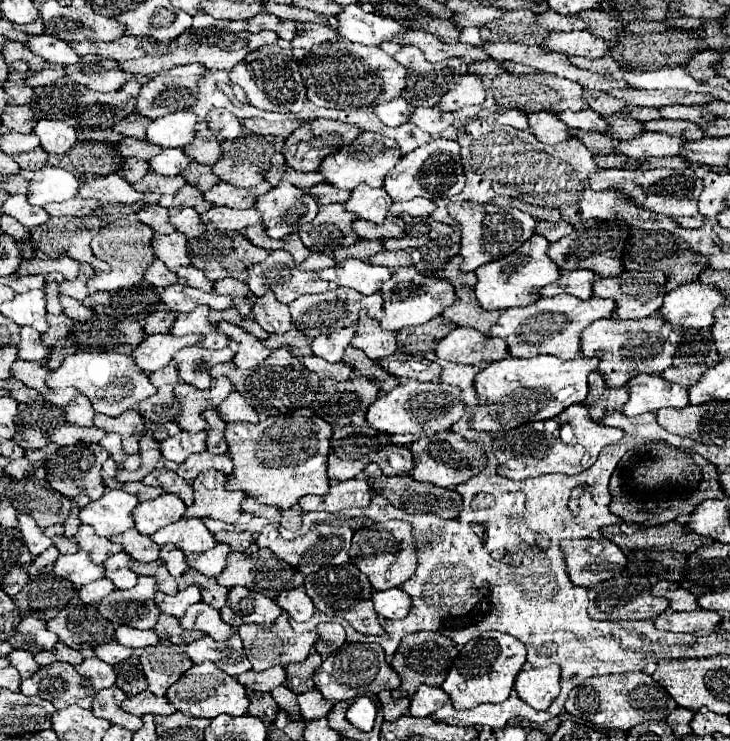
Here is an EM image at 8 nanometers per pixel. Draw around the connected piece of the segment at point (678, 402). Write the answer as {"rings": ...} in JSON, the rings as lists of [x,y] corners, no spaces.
{"rings":[[[637,374],[627,382],[629,400],[621,408],[625,416],[639,416],[643,412],[657,412],[663,406],[685,408],[687,406],[687,390],[665,382],[653,374]]]}

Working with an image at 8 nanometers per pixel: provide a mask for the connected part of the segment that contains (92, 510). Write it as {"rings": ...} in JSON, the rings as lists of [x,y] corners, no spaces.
{"rings":[[[109,490],[99,500],[89,502],[79,510],[81,524],[95,528],[97,536],[115,536],[133,528],[131,510],[137,498],[123,490]]]}

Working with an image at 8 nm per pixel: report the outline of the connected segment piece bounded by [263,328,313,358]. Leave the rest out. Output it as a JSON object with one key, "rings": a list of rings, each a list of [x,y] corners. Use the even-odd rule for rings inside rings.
{"rings":[[[289,330],[285,334],[277,334],[277,336],[269,336],[267,340],[263,340],[263,344],[271,350],[277,350],[277,348],[287,348],[293,356],[297,358],[303,358],[303,356],[311,356],[313,352],[309,350],[309,338],[305,334],[301,334],[299,330]]]}

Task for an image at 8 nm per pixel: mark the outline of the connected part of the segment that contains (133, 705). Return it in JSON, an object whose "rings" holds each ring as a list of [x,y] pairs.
{"rings":[[[147,690],[137,694],[137,696],[131,696],[131,698],[125,698],[125,702],[121,704],[121,708],[129,714],[135,714],[135,716],[145,716],[145,714],[173,714],[173,706],[169,706],[169,702],[165,702],[165,698],[157,698],[155,694],[149,694]]]}

